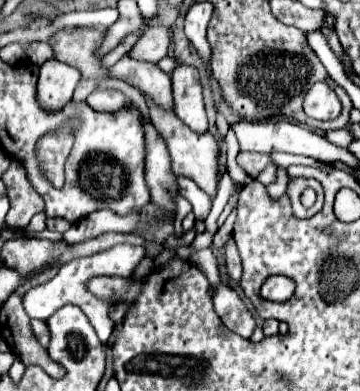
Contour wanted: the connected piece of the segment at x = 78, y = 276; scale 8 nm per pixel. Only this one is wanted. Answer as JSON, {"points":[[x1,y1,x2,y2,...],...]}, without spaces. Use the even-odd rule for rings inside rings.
{"points":[[116,245,108,251,102,251,98,255,92,255,92,257,82,257,82,259,74,259,70,263,66,263,58,275,54,279,50,279,48,283,44,285,36,285,32,287,24,297,22,297,22,303,24,303,24,309,26,313,32,317,32,319,48,319,50,315,54,315,54,311,58,311,60,307,64,305,78,305,84,315,88,317,88,321,92,323,92,327,96,329,98,337,102,341,108,341,110,333,112,333,112,327,114,327,114,321,110,319,110,307,112,307,112,301,110,299,98,299,96,295,92,295,88,291,88,281,94,279,94,277,100,277,100,275,106,275,106,277,124,277,124,279,130,279,134,275,134,269,140,265,140,261,144,259,146,251,144,247,134,247,134,245]]}

